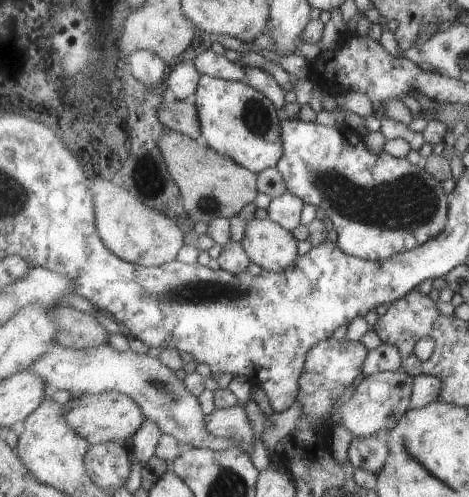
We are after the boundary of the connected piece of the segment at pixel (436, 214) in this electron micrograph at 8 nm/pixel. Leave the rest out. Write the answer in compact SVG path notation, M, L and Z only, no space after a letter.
M284 118L281 120L281 138L283 138L284 155L283 158L279 160L277 168L287 179L287 190L295 194L308 205L316 205L327 212L326 216L329 216L334 224L334 229L337 234L339 234L337 244L339 244L343 252L348 253L350 256L369 261L385 261L398 253L410 252L411 250L428 243L432 239L437 238L437 236L440 236L444 232L444 227L450 220L450 196L447 195L445 190L443 190L443 184L426 172L424 165L413 165L409 162L407 157L393 158L391 154L387 154L387 152L384 151L379 154L369 152L367 146L365 146L365 142L362 140L362 136L353 129L321 125L317 122L303 122L303 120L300 120L299 118L293 120L290 118Z

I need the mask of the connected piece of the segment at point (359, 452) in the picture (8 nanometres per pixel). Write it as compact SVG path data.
M382 429L371 437L354 437L347 454L350 464L355 469L381 475L390 452L388 432Z

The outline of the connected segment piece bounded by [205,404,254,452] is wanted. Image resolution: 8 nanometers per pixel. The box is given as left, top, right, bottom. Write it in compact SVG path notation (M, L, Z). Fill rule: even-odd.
M243 405L214 410L205 416L205 426L212 436L241 439L243 450L251 452L254 441L253 426Z

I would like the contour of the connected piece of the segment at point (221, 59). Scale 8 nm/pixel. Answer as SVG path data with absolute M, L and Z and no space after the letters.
M207 49L194 58L196 67L202 75L211 75L231 82L249 82L245 67L231 62L227 56Z

